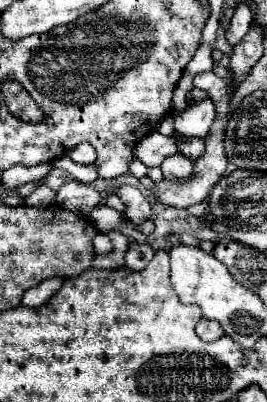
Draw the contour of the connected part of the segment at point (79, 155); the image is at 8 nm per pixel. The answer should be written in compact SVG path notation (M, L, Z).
M82 142L82 144L74 146L74 150L70 150L70 152L68 152L68 156L70 156L76 164L84 164L84 166L94 164L94 158L96 158L94 148L92 148L90 144L86 144L86 142Z

